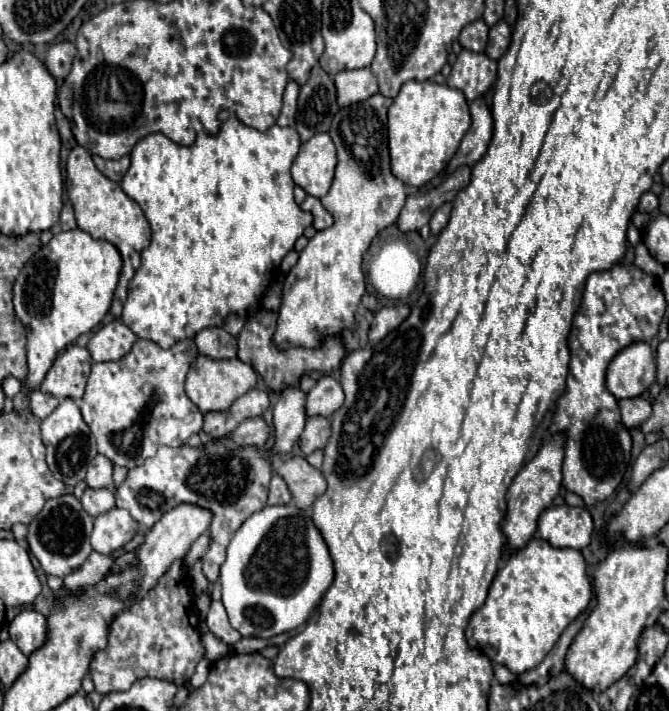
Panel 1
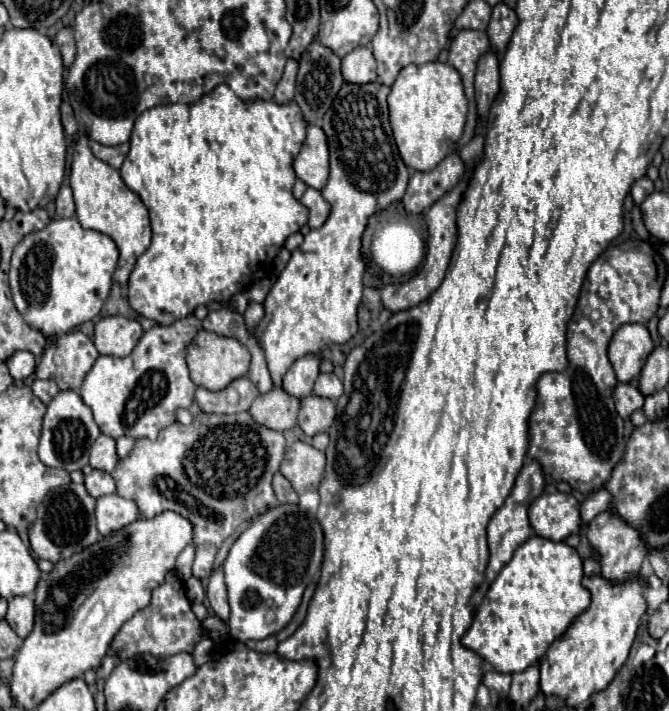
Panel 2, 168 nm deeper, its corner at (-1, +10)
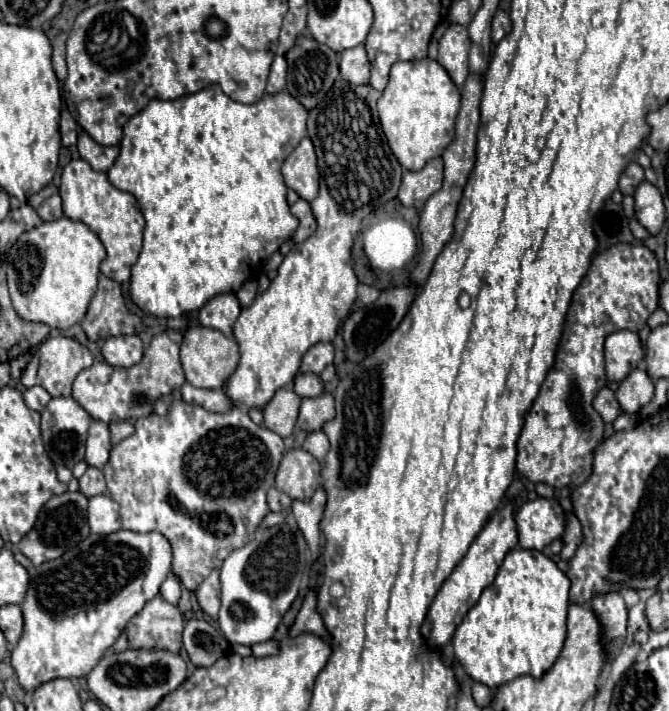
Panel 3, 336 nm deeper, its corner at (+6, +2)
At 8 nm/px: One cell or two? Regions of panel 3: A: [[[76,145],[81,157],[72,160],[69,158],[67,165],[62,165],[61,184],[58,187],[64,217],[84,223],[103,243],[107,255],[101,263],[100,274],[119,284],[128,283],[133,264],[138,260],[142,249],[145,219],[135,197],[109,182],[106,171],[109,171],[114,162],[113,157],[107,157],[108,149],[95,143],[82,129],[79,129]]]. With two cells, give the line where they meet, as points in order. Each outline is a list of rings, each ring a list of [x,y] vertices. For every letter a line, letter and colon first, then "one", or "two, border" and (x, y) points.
A: two, border (79, 158), (84, 159), (95, 170), (105, 172)

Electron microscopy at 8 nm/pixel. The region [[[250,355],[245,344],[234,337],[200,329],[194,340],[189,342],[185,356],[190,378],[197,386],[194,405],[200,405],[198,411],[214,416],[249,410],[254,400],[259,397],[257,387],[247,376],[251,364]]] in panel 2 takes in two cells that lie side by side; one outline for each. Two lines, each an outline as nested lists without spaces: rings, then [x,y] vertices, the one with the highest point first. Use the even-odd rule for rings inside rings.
[[[200,329],[194,340],[189,342],[187,346],[187,356],[185,356],[190,378],[196,386],[204,387],[210,391],[220,391],[227,387],[234,379],[247,376],[251,356],[248,348],[241,341],[237,341],[234,337],[225,337]]]
[[[248,376],[234,379],[220,391],[210,391],[197,386],[194,405],[200,405],[198,411],[214,415],[236,414],[249,410],[259,397],[258,389]]]

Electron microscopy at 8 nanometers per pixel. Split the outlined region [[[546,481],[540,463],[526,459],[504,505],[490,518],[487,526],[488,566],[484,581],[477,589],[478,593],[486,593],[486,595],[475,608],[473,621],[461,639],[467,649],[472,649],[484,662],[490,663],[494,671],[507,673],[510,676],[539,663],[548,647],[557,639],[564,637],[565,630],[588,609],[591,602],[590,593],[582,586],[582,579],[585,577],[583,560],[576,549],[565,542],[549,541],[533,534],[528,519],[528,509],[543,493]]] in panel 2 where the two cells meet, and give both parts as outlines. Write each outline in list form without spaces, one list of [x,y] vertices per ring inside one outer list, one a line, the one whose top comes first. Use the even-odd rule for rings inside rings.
[[[526,459],[521,471],[518,472],[512,490],[505,499],[504,505],[501,506],[501,509],[496,510],[488,523],[487,542],[489,560],[484,574],[484,581],[477,589],[478,593],[487,592],[491,583],[496,579],[497,573],[500,573],[504,565],[512,559],[516,548],[527,541],[531,534],[533,534],[533,529],[528,519],[528,509],[531,503],[543,493],[546,481],[547,479],[542,472],[540,463],[535,460]]]
[[[531,534],[527,541],[516,548],[512,559],[497,573],[485,592],[480,605],[475,608],[470,627],[461,639],[462,644],[472,649],[484,662],[490,663],[494,671],[510,676],[539,663],[548,647],[564,637],[565,630],[590,606],[591,597],[582,586],[583,577],[583,560],[576,549],[565,542],[549,541]]]

